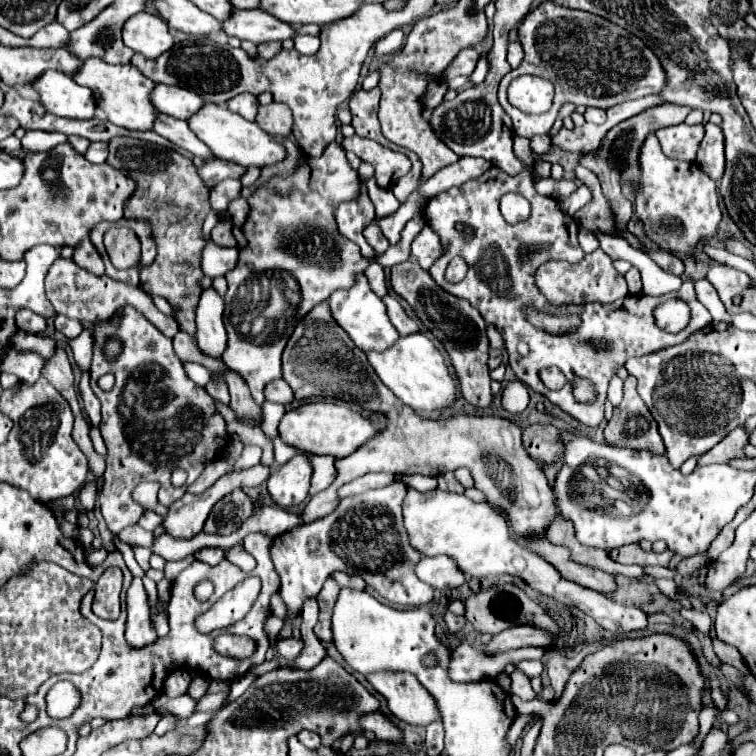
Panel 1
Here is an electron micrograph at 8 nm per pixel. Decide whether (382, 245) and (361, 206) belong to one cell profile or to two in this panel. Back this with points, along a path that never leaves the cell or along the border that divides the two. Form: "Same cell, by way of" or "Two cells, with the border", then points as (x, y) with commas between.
Two cells, with the border (376, 221), (371, 222), (371, 224), (369, 224), (364, 231), (365, 240), (374, 248), (374, 251), (376, 251), (376, 257)

